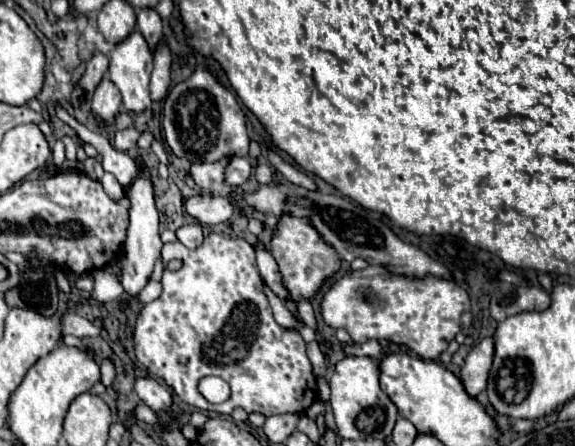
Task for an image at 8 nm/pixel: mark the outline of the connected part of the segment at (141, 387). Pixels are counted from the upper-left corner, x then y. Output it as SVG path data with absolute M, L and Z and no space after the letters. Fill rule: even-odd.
M141 377L135 381L135 391L137 395L143 399L145 405L149 405L153 411L157 413L169 413L173 407L173 397L171 393L159 385L155 379L151 377Z

